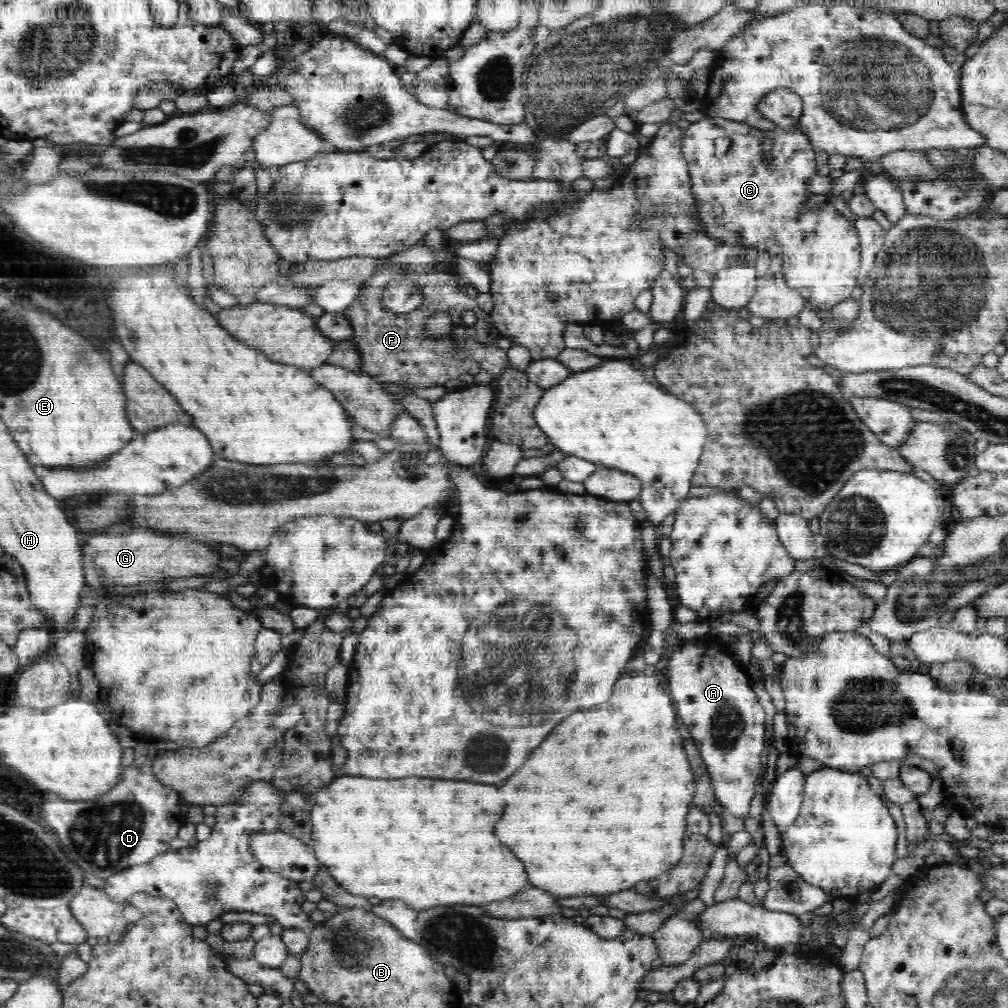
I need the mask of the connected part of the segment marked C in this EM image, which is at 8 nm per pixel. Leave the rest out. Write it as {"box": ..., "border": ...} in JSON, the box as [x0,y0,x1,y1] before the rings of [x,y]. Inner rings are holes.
{"box":[682,89,861,310],"border":[[[776,89],[771,90],[766,94],[762,101],[758,104],[759,114],[763,115],[765,123],[771,125],[769,130],[760,130],[758,127],[749,126],[744,122],[734,122],[731,119],[706,117],[690,124],[690,126],[684,130],[682,152],[683,157],[688,162],[688,169],[690,171],[690,177],[692,182],[692,191],[694,192],[697,208],[699,209],[700,223],[702,223],[703,230],[715,240],[724,242],[726,245],[738,245],[744,246],[746,249],[754,248],[755,250],[768,250],[768,252],[782,252],[786,254],[784,256],[784,280],[786,284],[792,287],[793,291],[800,293],[800,296],[805,300],[810,300],[810,305],[814,304],[814,309],[824,310],[832,308],[834,304],[840,303],[842,300],[849,298],[852,294],[852,290],[857,286],[859,268],[861,266],[861,243],[859,242],[859,234],[854,230],[854,224],[846,220],[846,216],[836,212],[832,206],[824,206],[812,214],[802,214],[798,212],[798,208],[810,198],[808,196],[808,190],[806,190],[806,178],[814,176],[816,174],[816,157],[817,153],[812,148],[812,143],[808,140],[808,137],[799,130],[799,118],[803,111],[803,101],[800,96],[792,92],[790,89]],[[768,148],[770,156],[774,159],[774,165],[770,167],[764,167],[762,162],[762,156],[764,156],[764,149]]]}

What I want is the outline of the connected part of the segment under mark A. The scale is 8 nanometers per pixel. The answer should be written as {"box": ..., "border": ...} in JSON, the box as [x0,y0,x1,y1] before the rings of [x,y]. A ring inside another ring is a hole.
{"box":[666,639,766,818],"border":[[[684,639],[686,644],[678,652],[672,654],[666,673],[670,679],[672,698],[676,698],[676,711],[679,712],[682,724],[688,728],[690,738],[696,742],[700,756],[709,772],[710,783],[714,789],[714,797],[720,802],[724,811],[734,818],[747,818],[750,804],[756,794],[756,782],[762,775],[760,772],[760,754],[766,736],[764,735],[764,708],[758,704],[758,698],[752,690],[755,674],[742,672],[734,664],[734,660],[714,646],[704,646],[704,640]]]}

